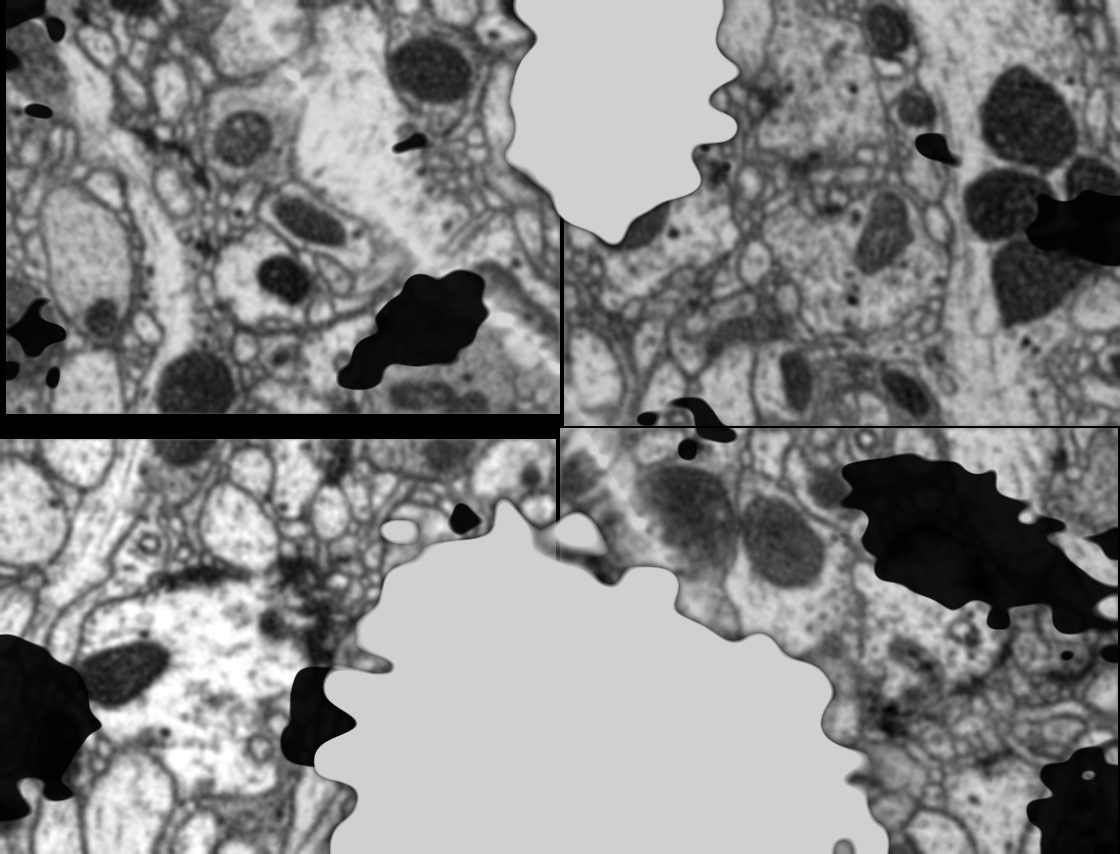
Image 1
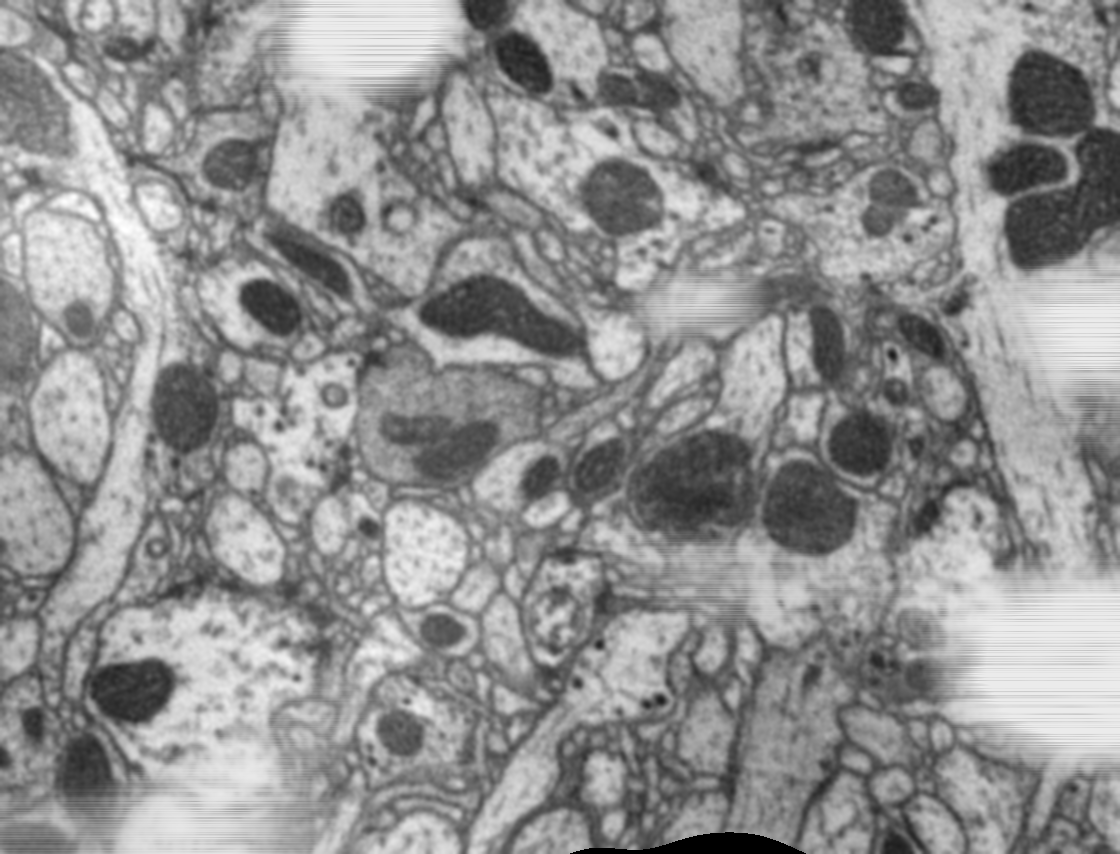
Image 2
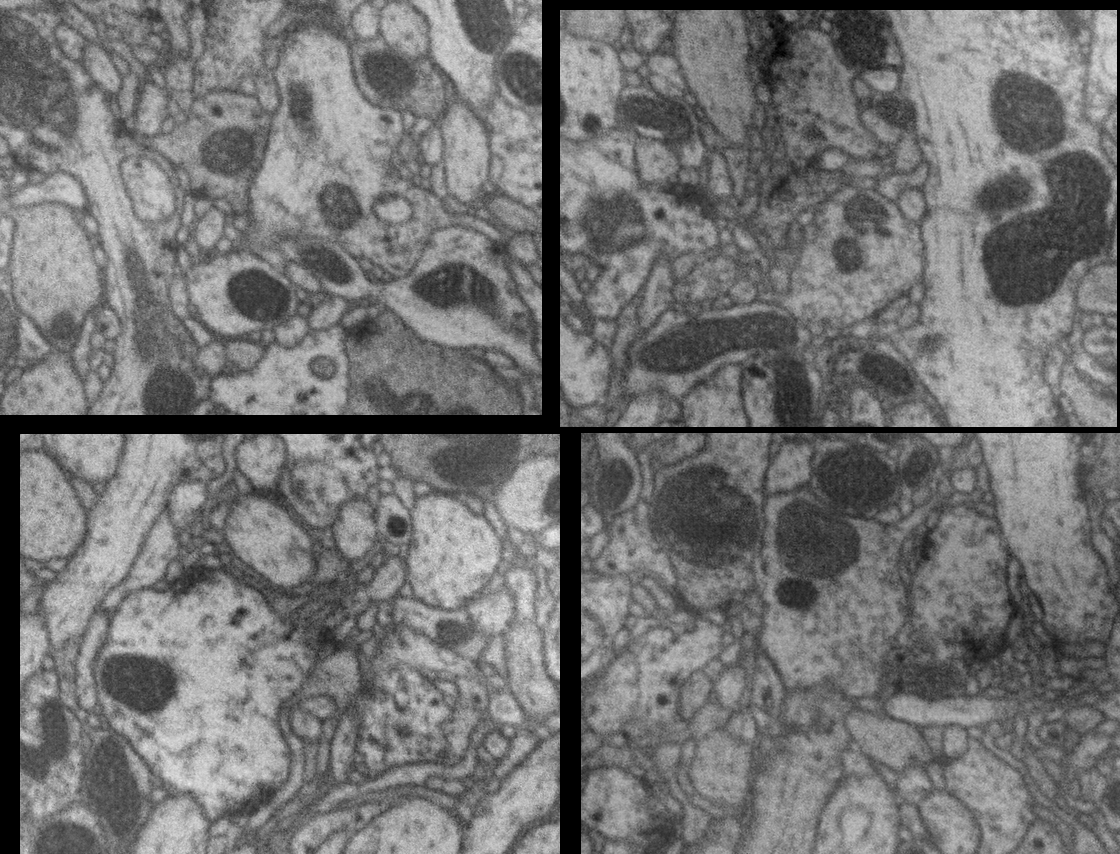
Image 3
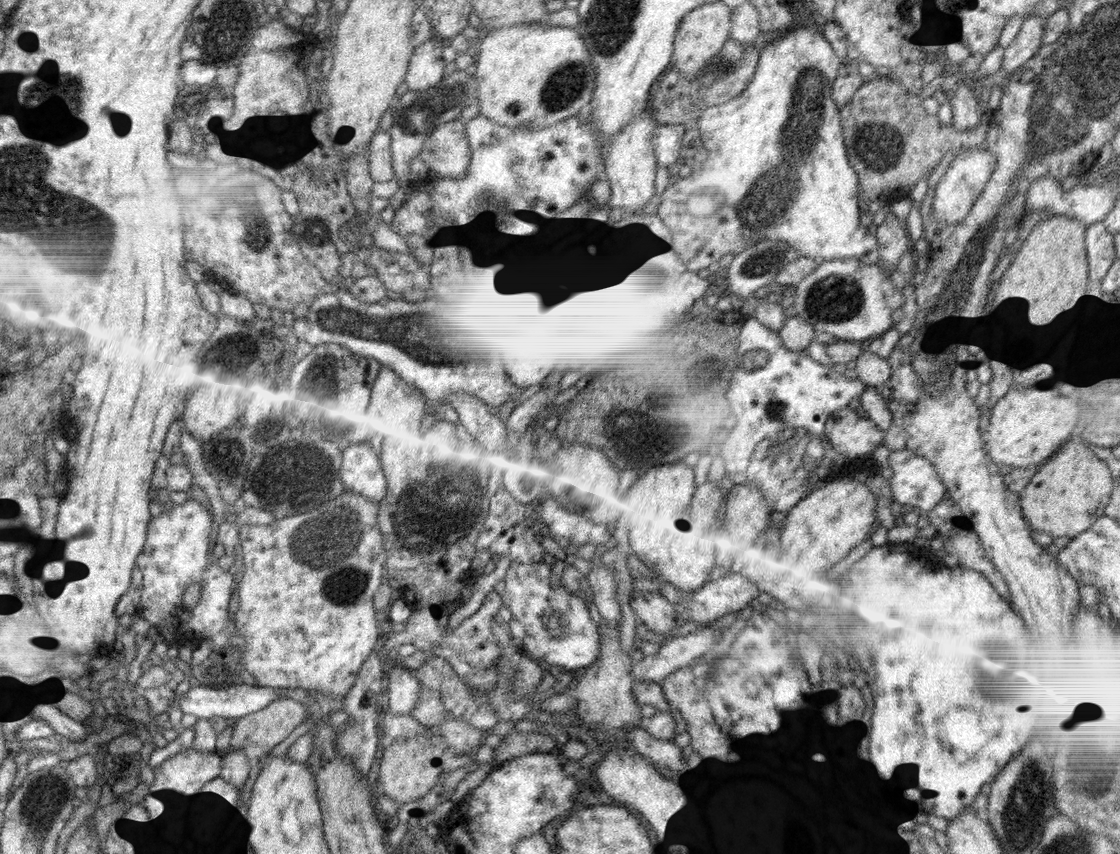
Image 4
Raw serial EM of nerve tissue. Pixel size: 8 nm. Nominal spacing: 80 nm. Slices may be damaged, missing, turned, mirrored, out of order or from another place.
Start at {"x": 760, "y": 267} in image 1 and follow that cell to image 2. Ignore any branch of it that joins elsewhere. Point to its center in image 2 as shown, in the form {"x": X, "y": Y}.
{"x": 771, "y": 230}

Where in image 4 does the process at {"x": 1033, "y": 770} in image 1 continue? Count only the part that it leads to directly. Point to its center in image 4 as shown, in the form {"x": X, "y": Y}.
{"x": 181, "y": 778}

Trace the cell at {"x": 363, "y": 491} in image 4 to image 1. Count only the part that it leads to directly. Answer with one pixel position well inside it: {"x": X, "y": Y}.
{"x": 768, "y": 447}

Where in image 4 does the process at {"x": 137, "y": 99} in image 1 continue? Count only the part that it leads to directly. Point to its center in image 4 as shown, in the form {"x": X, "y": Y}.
{"x": 1028, "y": 41}

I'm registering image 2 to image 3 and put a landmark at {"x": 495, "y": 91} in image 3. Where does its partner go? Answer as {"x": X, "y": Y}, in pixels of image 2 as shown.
{"x": 495, "y": 78}

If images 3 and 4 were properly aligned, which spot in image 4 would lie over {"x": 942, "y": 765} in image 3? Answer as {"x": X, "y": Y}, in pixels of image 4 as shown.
{"x": 215, "y": 756}

